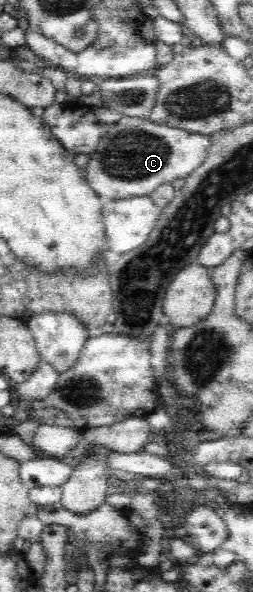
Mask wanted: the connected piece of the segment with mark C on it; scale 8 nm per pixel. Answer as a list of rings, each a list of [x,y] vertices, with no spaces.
[[[122,116],[116,123],[105,125],[99,145],[89,153],[84,177],[101,199],[119,201],[130,197],[150,196],[160,185],[171,184],[176,179],[186,179],[204,163],[211,139],[198,133],[189,133],[171,126],[156,124],[148,118]]]

